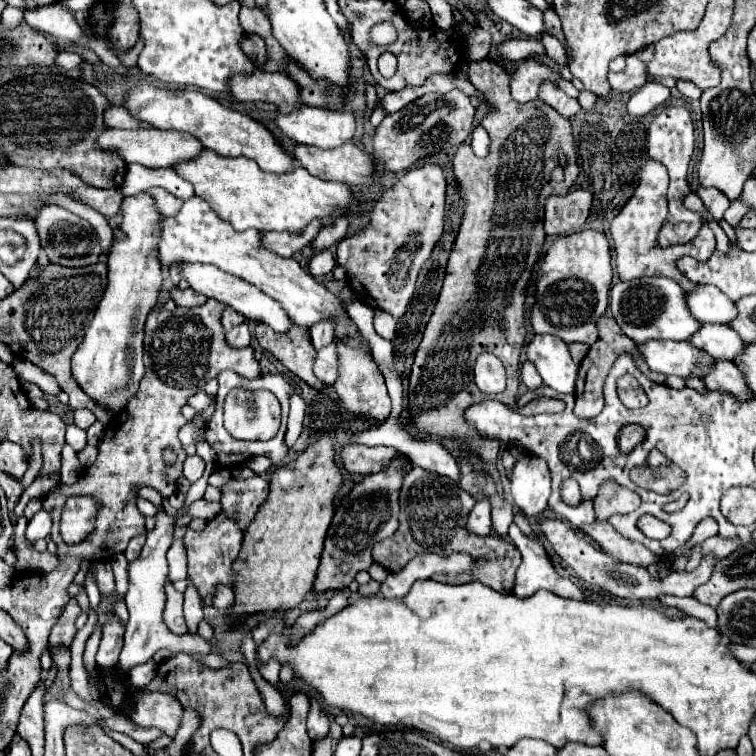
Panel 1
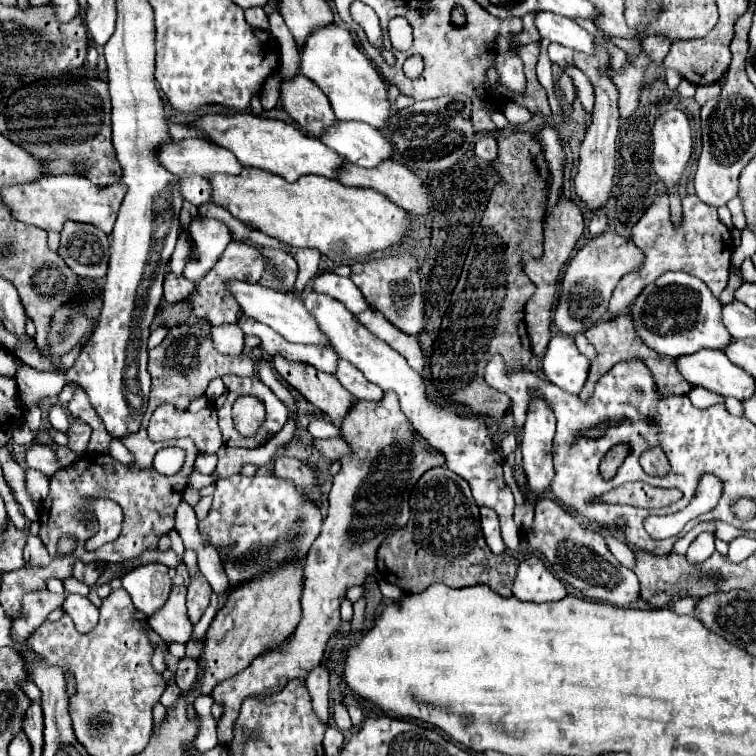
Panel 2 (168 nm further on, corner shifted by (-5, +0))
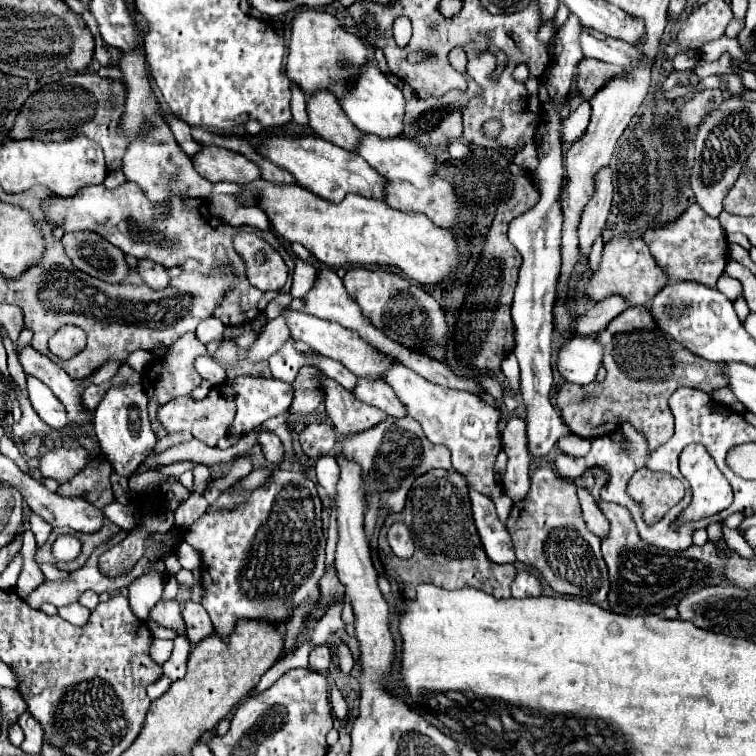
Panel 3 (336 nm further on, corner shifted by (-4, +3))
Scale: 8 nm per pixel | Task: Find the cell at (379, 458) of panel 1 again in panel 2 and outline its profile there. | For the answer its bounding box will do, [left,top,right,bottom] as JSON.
[314,438,350,460]

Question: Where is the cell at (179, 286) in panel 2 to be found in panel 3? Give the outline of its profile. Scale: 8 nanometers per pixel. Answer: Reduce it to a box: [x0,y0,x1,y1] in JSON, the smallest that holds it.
[137,259,169,289]

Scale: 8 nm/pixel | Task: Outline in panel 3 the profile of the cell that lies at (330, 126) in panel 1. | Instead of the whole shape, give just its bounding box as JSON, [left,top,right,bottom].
[357,135,437,187]

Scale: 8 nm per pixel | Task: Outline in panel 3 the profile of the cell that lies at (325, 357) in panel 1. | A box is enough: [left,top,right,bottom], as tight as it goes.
[353,379,407,417]

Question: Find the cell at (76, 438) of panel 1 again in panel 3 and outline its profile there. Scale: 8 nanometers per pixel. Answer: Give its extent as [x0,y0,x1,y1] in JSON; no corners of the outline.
[27,375,73,435]

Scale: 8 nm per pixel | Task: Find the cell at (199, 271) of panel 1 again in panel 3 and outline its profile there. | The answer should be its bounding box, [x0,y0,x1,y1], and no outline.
[283,309,399,381]

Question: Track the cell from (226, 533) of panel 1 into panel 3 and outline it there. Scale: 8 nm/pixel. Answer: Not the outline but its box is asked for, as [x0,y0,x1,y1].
[183,601,213,647]

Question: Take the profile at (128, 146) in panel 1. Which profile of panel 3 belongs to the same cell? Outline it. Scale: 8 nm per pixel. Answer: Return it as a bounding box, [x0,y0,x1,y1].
[193,145,261,185]

